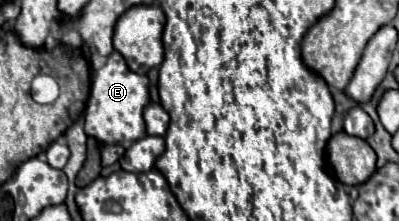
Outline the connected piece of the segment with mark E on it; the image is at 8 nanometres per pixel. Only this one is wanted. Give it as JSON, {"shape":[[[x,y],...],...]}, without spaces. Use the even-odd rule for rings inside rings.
{"shape":[[[112,52],[106,60],[106,64],[94,72],[92,88],[86,104],[86,134],[96,138],[104,144],[132,144],[138,138],[146,134],[144,128],[144,106],[150,102],[148,94],[148,76],[144,74],[132,74],[126,66],[126,60],[120,56],[120,52]]]}

